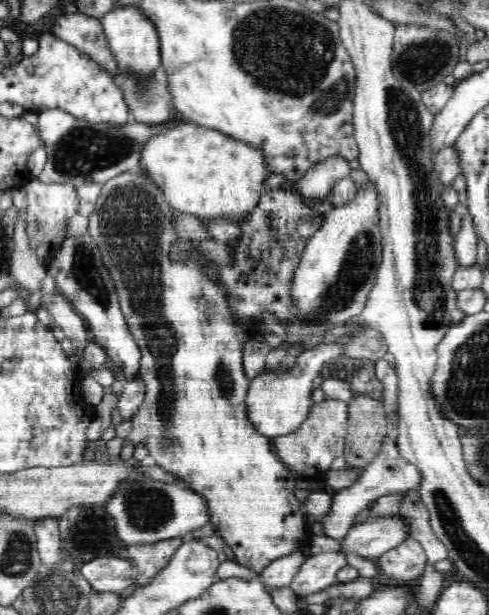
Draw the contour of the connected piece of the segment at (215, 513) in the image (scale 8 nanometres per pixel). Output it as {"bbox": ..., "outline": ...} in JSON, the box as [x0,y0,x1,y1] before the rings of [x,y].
{"bbox":[88,170,312,573],"outline":[[[135,170],[121,173],[106,181],[106,183],[103,183],[102,191],[95,204],[96,210],[94,210],[94,213],[88,218],[88,234],[92,237],[96,246],[99,247],[104,266],[110,271],[112,280],[114,280],[114,286],[116,286],[118,302],[120,302],[122,313],[129,328],[129,333],[134,337],[141,351],[139,377],[141,377],[145,383],[145,400],[140,406],[140,409],[138,409],[138,413],[130,419],[132,429],[125,439],[133,441],[136,445],[145,443],[149,451],[149,462],[164,467],[167,472],[176,476],[182,483],[188,484],[190,490],[194,490],[198,495],[206,499],[205,502],[208,506],[210,522],[214,525],[216,534],[229,545],[237,563],[240,565],[247,567],[250,571],[261,573],[272,561],[276,561],[276,559],[280,559],[280,557],[284,557],[284,555],[304,552],[312,533],[307,527],[305,521],[306,515],[304,511],[302,511],[301,502],[294,496],[297,476],[285,463],[282,463],[282,460],[276,455],[272,439],[258,433],[247,417],[248,408],[246,399],[249,379],[246,377],[243,368],[243,349],[245,345],[243,337],[246,334],[246,330],[236,322],[235,317],[231,314],[221,287],[216,280],[211,277],[213,273],[211,273],[211,269],[209,269],[209,261],[207,260],[206,253],[195,245],[191,245],[192,249],[188,251],[187,256],[189,257],[187,259],[183,261],[172,261],[170,255],[173,249],[171,249],[171,247],[180,238],[180,236],[176,234],[176,230],[174,230],[174,224],[172,224],[175,211],[172,210],[168,202],[164,200],[162,190],[160,190],[149,177],[145,177],[145,175],[141,173],[141,170],[139,172]]]}

